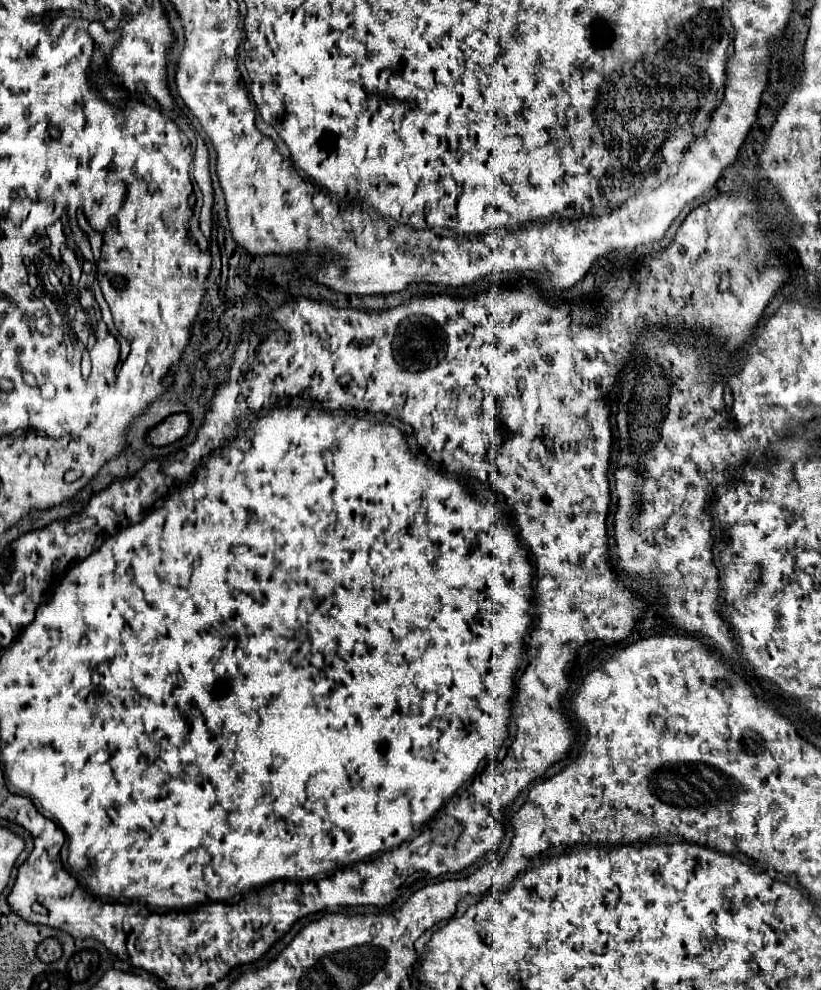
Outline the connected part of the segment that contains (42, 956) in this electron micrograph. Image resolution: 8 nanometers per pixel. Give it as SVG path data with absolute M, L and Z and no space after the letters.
M46 939L44 943L40 943L40 947L36 949L36 955L40 961L44 963L52 963L52 961L58 961L60 955L62 955L62 947L56 939Z

